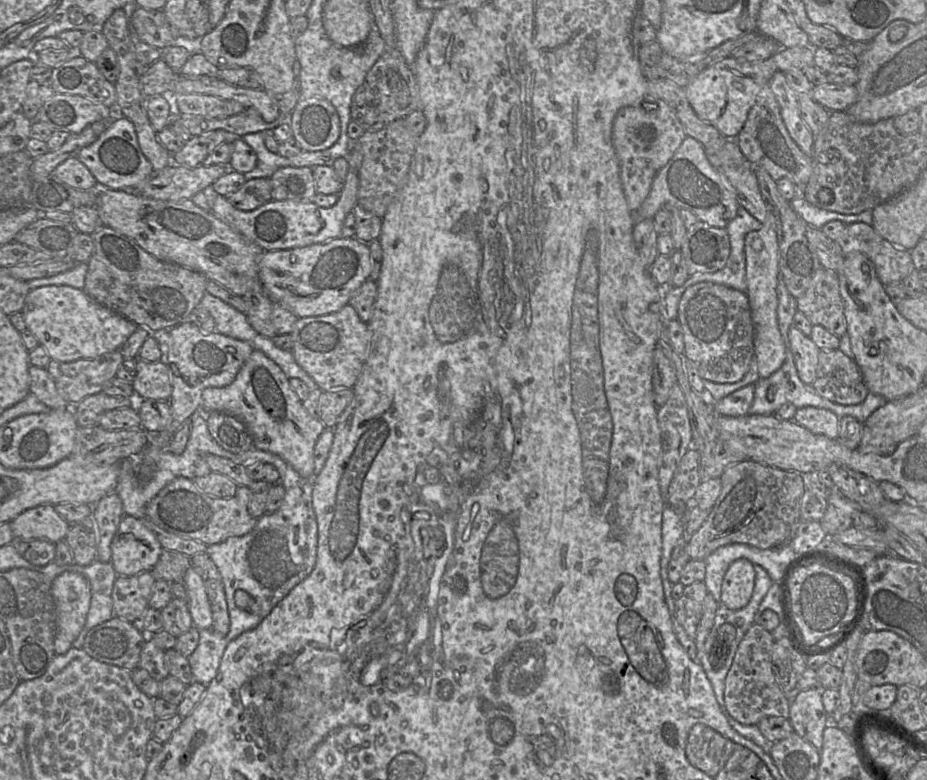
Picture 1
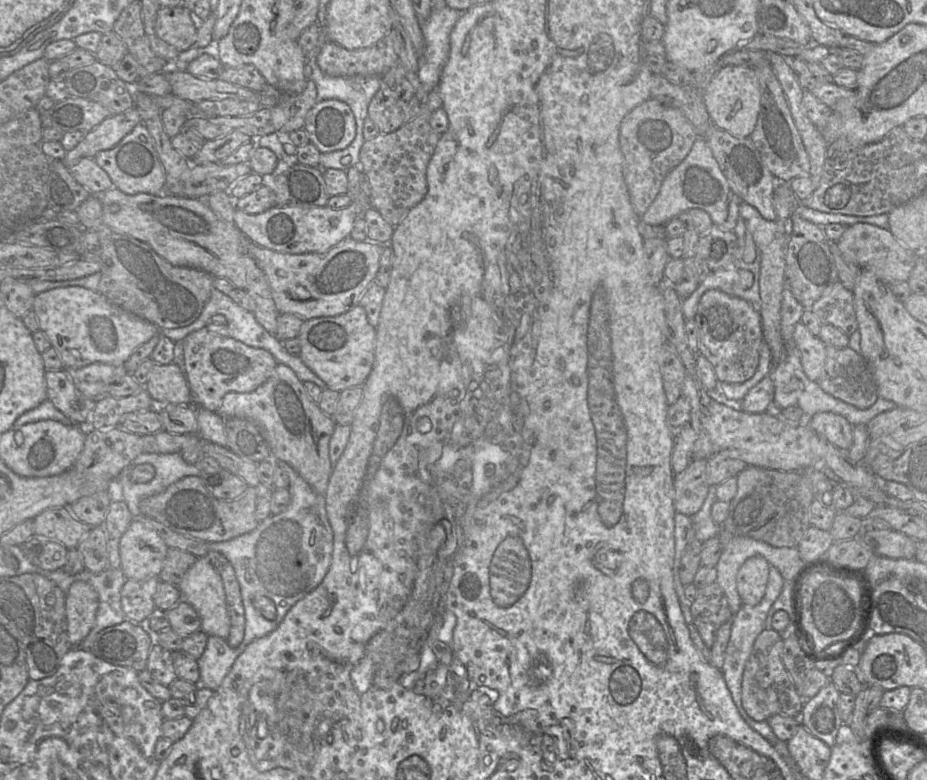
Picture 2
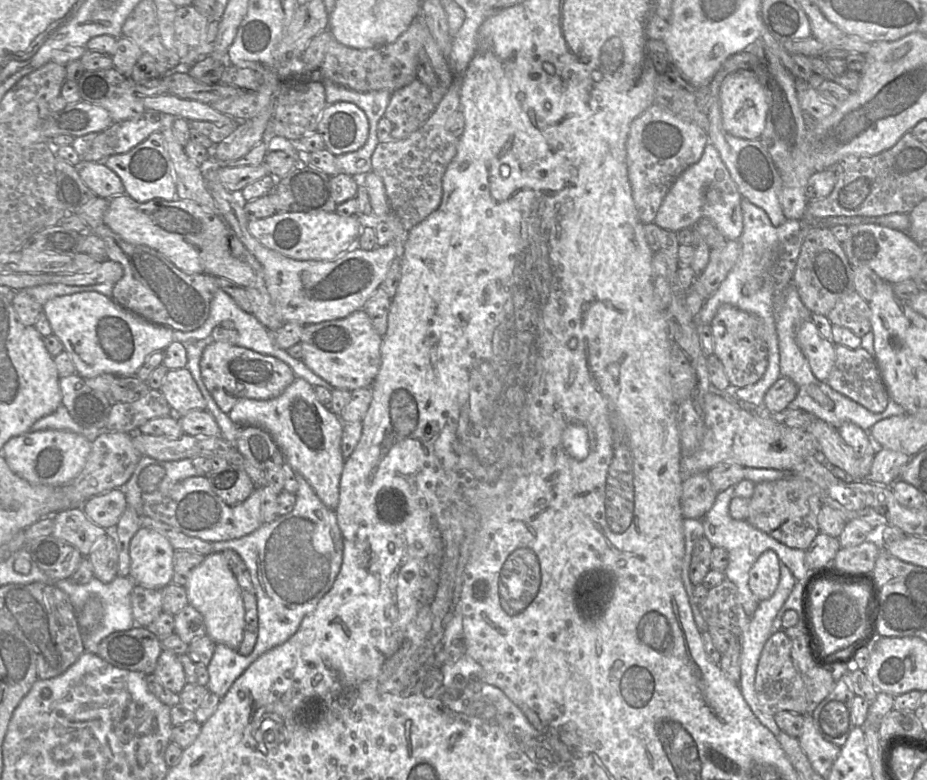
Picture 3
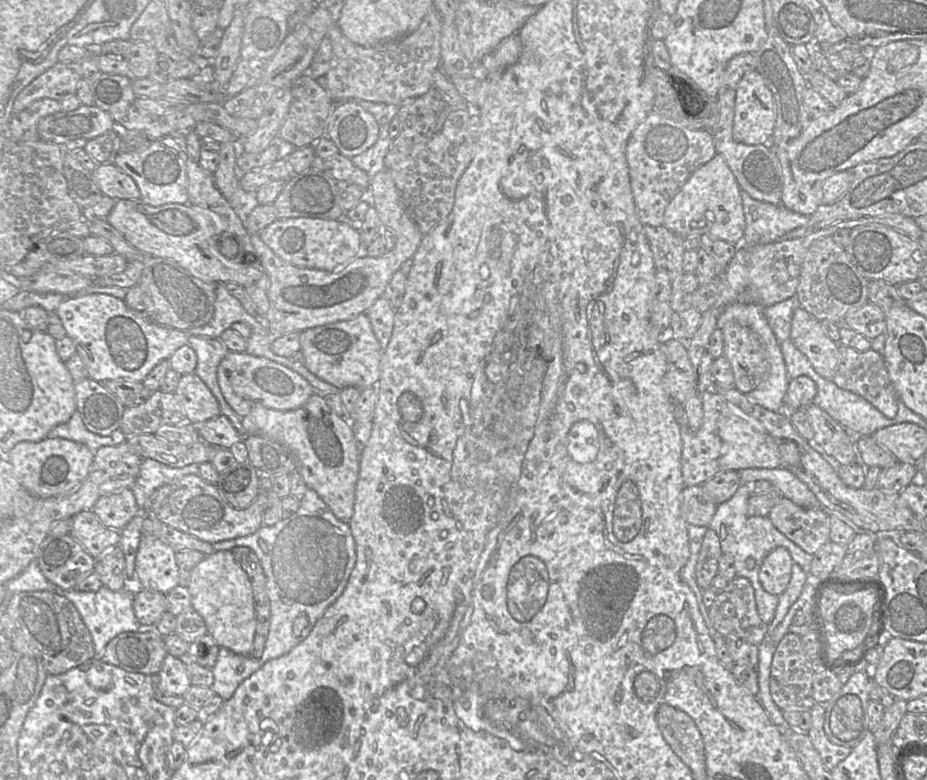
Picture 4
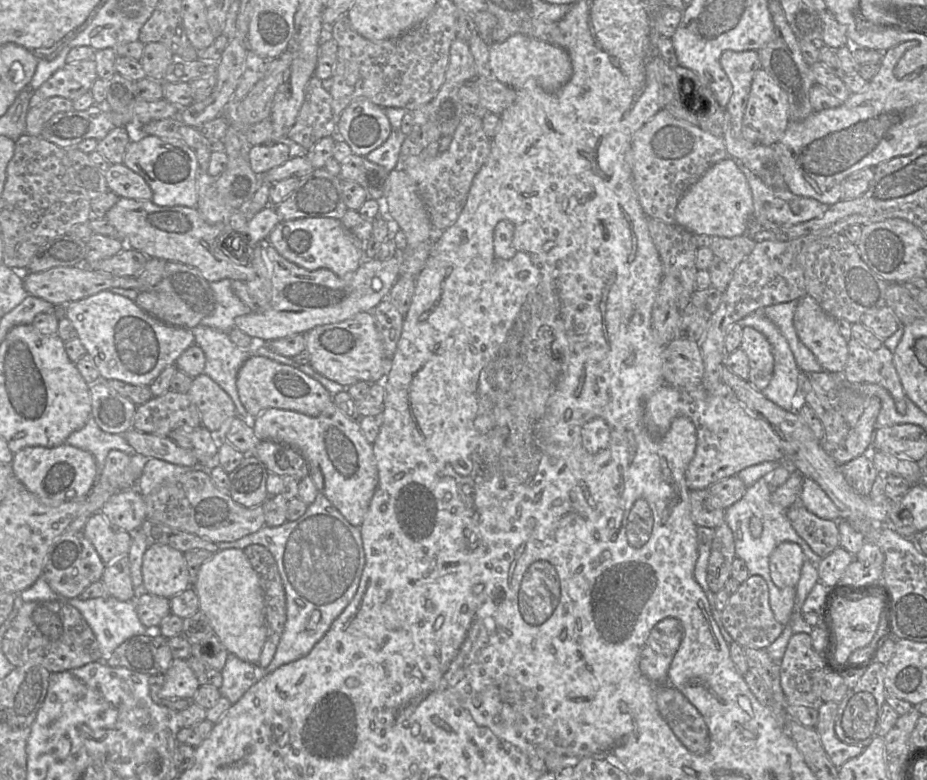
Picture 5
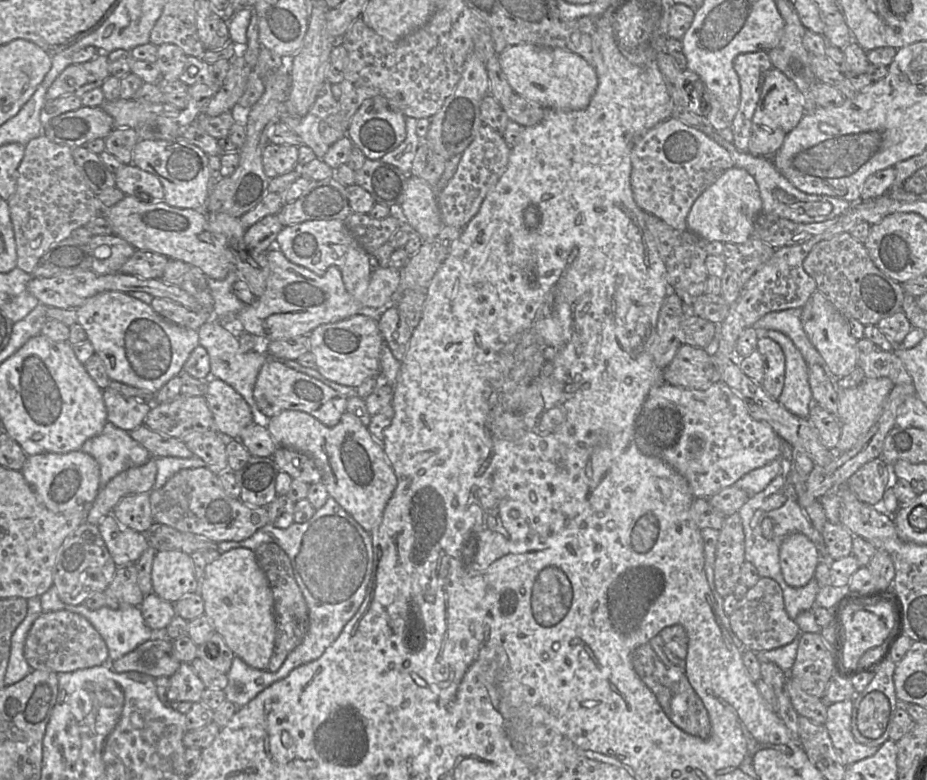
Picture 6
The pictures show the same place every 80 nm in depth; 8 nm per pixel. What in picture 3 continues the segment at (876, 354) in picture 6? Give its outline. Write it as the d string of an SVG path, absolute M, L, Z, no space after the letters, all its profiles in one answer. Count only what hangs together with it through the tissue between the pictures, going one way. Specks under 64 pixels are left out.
M836 344L835 363L826 383L835 391L859 403L873 413L882 413L890 401L889 393L874 355L863 348L851 349Z

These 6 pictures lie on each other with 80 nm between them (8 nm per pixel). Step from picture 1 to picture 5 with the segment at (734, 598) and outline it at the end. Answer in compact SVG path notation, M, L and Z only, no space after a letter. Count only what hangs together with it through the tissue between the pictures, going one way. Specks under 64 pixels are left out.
M783 542L773 551L769 560L770 578L778 588L795 587L805 563L801 547L793 542Z

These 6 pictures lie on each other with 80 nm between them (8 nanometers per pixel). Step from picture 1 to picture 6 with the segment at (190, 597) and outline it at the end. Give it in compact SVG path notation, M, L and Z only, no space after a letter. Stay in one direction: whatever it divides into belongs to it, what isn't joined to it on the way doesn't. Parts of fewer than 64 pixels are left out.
M240 547L222 552L205 568L198 593L204 600L205 615L210 619L214 631L223 637L233 653L250 667L267 670L275 645L276 620L273 595L268 580L257 563L254 551Z

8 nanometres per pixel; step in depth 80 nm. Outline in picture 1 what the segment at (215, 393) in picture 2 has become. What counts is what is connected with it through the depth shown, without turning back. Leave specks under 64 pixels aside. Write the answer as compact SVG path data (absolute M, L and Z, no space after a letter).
M184 322L169 329L168 346L165 357L161 361L169 369L172 394L168 403L171 408L173 422L162 431L147 431L147 444L141 451L142 464L137 466L140 482L148 482L154 475L158 456L164 451L175 430L188 418L191 421L205 413L202 409L202 392L209 387L225 387L230 385L244 362L255 348L248 342L237 340L220 333L204 334L199 327Z

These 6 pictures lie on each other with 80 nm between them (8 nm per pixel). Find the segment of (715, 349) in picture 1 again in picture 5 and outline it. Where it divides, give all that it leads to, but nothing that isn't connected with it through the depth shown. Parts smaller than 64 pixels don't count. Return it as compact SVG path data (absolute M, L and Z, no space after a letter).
M743 327L740 349L743 350L749 360L748 381L756 388L762 391L770 383L774 370L774 357L772 349L767 338L759 331L751 327Z

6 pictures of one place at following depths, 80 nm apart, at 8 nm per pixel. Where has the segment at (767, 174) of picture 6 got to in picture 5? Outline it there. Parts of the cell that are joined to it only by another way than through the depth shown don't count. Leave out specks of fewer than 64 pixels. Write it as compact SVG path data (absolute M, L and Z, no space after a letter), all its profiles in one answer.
M740 161L736 164L746 176L752 192L754 219L794 225L820 218L829 208L814 198L793 194L787 187L769 187Z

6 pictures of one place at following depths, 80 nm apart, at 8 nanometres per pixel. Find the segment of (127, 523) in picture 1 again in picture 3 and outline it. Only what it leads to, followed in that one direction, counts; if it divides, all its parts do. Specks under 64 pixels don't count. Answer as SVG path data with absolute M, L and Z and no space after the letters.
M140 527L130 542L129 576L135 583L151 589L162 589L172 583L175 549L159 532Z

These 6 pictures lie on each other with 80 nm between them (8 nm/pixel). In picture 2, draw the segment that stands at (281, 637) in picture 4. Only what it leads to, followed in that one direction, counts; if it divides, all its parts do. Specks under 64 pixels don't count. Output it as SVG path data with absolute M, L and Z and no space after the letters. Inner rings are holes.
M275 459L274 464L289 478L291 501L287 509L259 522L252 532L230 540L209 543L210 551L219 552L230 561L239 582L246 620L242 647L273 632L289 610L323 581L332 560L333 533L326 513L324 496L317 494L288 463ZM210 635L206 648L197 660L200 672L199 685L217 690L229 673L241 649L234 649L226 639Z

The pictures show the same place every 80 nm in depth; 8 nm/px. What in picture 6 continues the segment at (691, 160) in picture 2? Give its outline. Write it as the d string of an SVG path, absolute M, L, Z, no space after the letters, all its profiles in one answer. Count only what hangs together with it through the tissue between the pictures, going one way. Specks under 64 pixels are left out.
M737 166L723 172L694 202L687 216L687 230L706 241L741 244L752 237L762 199L755 179Z

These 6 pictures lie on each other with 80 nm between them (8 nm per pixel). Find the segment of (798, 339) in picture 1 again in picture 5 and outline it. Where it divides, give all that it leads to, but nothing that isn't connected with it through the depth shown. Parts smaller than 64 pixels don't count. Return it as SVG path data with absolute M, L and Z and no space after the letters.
M805 295L794 314L799 339L811 350L825 371L843 372L848 359L848 341L839 331L838 321Z

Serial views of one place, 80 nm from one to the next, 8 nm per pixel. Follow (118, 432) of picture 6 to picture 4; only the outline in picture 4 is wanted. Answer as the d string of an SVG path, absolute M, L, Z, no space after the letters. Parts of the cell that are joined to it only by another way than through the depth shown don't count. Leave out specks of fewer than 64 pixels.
M76 411L72 417L64 424L55 426L48 434L49 438L62 438L86 445L93 454L103 446L116 445L125 441L125 436L110 435L102 436L89 431Z

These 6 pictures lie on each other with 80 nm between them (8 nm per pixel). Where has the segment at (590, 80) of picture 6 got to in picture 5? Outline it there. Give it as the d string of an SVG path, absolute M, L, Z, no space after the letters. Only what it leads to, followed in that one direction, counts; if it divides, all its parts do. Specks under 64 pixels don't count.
M514 34L501 43L492 43L489 52L492 77L513 89L535 84L549 93L557 92L572 76L573 68L566 50L552 43Z

